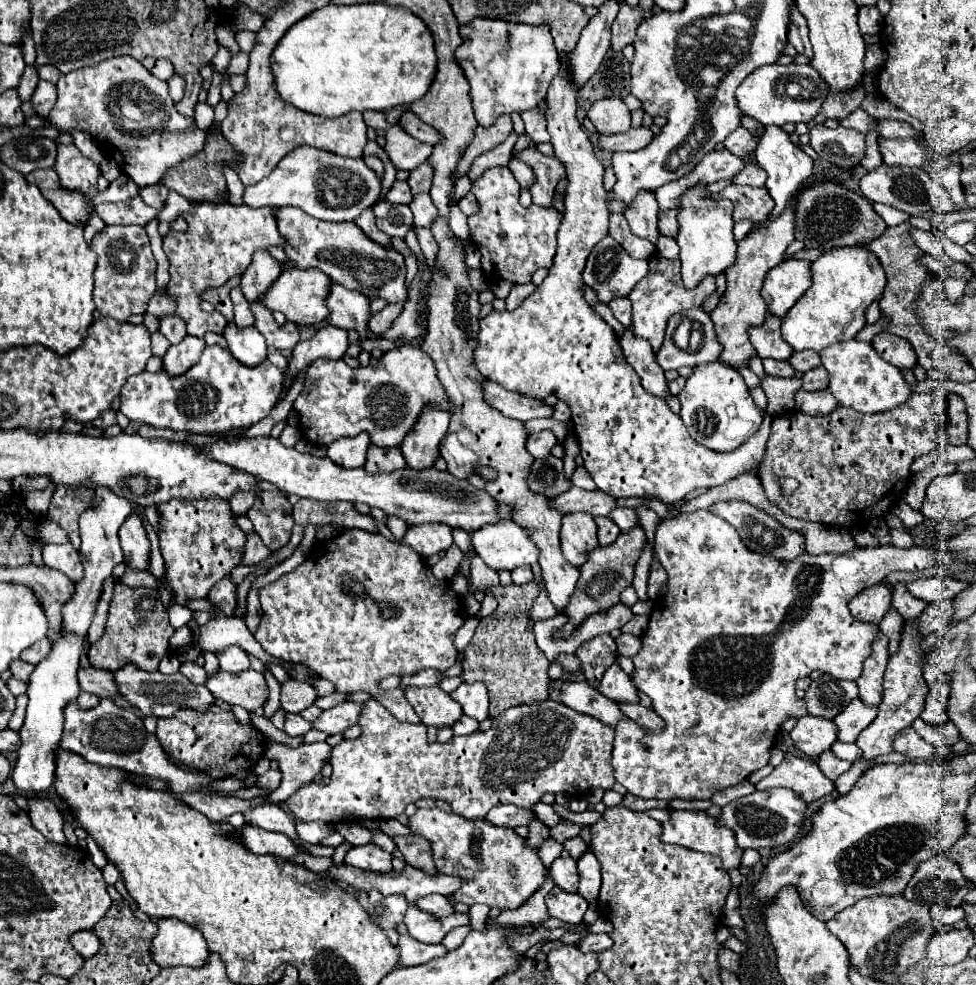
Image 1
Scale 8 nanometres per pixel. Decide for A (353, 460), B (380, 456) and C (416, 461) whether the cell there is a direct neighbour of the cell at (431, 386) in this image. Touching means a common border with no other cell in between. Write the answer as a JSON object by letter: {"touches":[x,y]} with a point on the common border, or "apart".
{"A":{"touches":[353,436]},"B":{"touches":[384,447]},"C":{"touches":[419,416]}}

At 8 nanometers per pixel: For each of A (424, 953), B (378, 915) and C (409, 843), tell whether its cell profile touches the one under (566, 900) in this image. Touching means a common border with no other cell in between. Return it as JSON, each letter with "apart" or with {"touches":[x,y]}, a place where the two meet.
{"A":"apart","B":"apart","C":"apart"}

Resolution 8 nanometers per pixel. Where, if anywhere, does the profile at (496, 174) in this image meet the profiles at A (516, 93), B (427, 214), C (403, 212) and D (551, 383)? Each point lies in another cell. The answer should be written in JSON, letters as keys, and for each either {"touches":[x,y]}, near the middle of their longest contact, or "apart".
{"A":"apart","B":"apart","C":"apart","D":{"touches":[556,241]}}

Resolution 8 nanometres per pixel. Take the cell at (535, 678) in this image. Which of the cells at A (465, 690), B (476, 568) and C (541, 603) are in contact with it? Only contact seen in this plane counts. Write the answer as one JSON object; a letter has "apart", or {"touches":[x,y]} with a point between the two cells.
{"A":{"touches":[486,688]},"B":{"touches":[490,587]},"C":{"touches":[533,602]}}

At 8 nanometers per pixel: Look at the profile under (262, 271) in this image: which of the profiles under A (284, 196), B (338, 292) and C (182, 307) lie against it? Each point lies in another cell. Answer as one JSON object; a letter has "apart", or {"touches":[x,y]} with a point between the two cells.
{"A":"apart","B":"apart","C":{"touches":[252,258]}}

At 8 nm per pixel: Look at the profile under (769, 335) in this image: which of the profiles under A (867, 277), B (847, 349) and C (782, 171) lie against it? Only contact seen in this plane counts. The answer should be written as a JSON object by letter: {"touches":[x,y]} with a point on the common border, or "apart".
{"A":{"touches":[783,338]},"B":"apart","C":"apart"}

